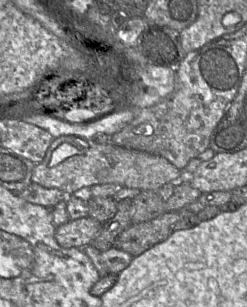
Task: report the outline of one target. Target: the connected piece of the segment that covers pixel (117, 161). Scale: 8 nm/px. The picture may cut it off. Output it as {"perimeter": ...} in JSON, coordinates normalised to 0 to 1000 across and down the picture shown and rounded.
{"perimeter":[[[304,440],[219,450],[178,518],[142,534],[130,557],[130,596],[182,612],[231,612],[267,635],[324,632],[364,606],[433,596],[571,622],[632,622],[680,593],[733,583],[737,557],[652,508],[457,466],[405,469]]]}

